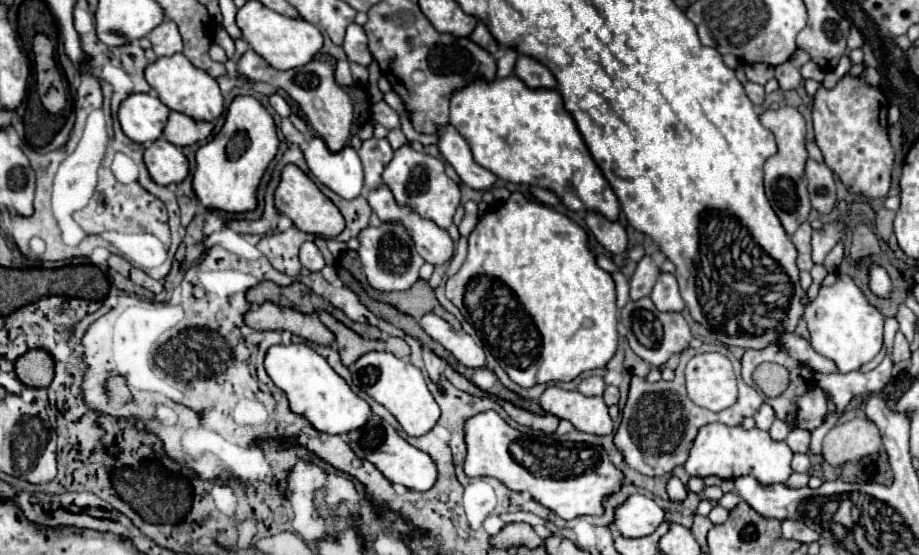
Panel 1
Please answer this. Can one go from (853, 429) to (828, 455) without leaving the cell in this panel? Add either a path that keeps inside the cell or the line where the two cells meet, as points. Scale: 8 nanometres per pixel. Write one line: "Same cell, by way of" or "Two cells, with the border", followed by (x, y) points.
Same cell, by way of (841, 443)

